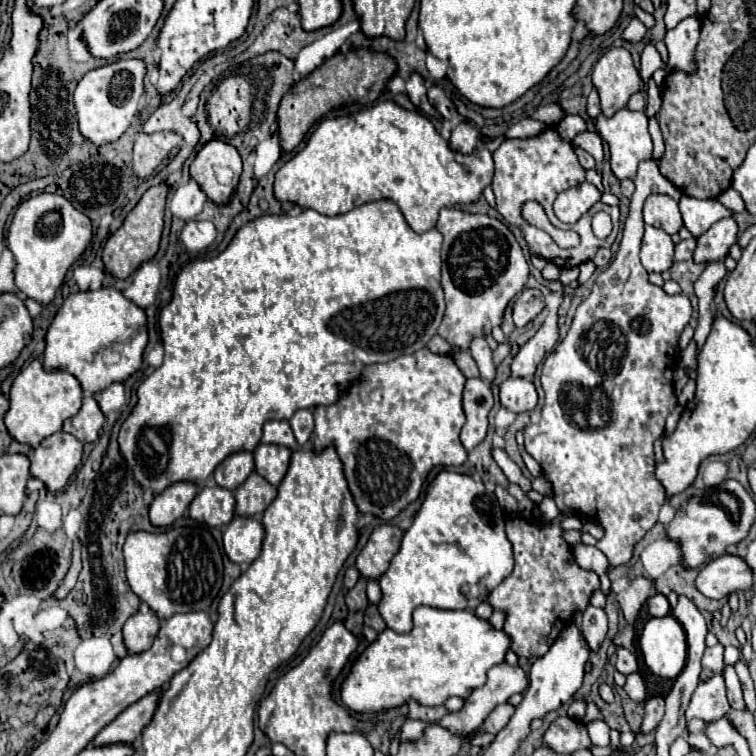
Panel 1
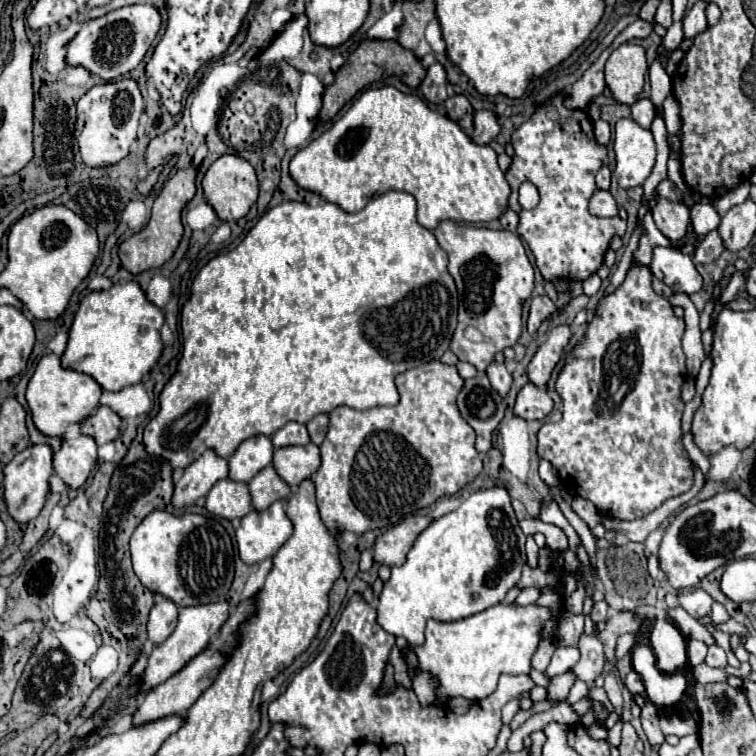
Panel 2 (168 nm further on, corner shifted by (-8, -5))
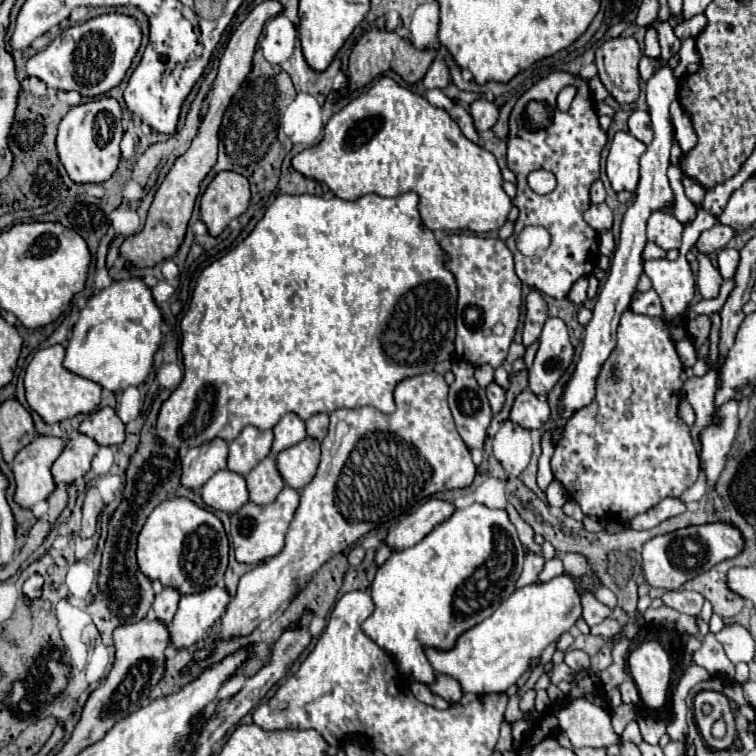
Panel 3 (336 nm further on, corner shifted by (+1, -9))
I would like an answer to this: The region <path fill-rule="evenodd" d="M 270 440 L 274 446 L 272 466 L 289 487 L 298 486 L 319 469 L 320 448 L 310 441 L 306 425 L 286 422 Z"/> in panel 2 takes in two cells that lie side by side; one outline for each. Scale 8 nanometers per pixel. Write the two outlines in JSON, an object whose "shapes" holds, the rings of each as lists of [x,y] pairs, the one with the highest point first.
{"shapes":[[[[293,421],[286,422],[280,430],[276,430],[270,440],[274,449],[285,446],[306,446],[310,441],[306,425]]],[[[311,441],[306,446],[285,446],[273,451],[272,466],[289,487],[310,478],[320,463],[320,448]]]]}

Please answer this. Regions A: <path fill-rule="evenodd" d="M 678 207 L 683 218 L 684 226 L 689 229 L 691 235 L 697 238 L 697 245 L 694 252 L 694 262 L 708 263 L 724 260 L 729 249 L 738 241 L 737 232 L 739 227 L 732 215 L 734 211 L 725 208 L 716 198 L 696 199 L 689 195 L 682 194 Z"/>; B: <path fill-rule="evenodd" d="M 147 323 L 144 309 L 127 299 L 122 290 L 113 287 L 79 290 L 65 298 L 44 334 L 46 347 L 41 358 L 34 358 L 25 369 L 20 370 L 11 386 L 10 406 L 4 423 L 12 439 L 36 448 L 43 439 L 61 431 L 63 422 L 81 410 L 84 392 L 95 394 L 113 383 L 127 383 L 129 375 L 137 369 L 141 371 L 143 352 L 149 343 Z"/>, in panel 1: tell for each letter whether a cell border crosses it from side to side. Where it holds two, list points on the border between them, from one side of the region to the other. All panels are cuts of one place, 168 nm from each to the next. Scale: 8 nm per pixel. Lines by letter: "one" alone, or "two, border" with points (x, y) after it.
A: two, border (732, 216), (720, 218), (697, 238)
B: two, border (41, 358), (42, 366), (46, 370), (56, 368), (66, 370), (78, 381), (84, 391)

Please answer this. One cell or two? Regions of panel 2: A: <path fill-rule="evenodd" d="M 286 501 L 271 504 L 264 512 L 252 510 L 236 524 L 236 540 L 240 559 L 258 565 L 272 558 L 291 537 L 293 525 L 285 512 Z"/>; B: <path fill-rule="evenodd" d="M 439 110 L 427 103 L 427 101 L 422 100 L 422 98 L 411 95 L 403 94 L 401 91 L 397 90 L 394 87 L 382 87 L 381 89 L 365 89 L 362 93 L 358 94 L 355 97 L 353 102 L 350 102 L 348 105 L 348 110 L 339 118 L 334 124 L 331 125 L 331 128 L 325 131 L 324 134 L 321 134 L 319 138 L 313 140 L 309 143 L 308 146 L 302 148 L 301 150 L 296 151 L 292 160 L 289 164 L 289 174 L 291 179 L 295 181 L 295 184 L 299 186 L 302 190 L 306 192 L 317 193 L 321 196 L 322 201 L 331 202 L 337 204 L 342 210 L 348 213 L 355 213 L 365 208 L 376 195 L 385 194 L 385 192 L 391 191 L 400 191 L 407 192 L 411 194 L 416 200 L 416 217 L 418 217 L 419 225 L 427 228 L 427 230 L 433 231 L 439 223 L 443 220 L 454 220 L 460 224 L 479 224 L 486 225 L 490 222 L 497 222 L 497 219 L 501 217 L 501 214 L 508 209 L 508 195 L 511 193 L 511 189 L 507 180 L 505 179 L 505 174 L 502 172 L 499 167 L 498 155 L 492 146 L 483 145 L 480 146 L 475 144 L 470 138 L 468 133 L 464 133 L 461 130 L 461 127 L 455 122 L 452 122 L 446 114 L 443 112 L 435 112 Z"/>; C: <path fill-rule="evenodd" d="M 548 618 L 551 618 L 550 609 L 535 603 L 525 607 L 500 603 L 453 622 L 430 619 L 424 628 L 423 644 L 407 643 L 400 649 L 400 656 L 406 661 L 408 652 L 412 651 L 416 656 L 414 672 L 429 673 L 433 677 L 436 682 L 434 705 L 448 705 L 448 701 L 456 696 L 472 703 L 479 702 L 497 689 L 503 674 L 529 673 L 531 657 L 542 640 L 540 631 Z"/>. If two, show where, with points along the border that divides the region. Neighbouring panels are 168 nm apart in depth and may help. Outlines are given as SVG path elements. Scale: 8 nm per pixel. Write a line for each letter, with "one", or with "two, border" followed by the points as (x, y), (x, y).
A: one
B: one
C: one

